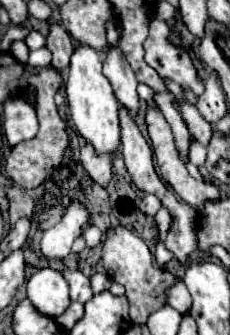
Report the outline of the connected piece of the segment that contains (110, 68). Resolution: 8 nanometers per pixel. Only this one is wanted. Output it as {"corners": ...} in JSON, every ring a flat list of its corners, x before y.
{"corners":[[111,48,103,58,103,74,109,78,117,102,131,114,139,114,141,104,137,94,137,78,131,66,125,62,125,56,117,48]]}

